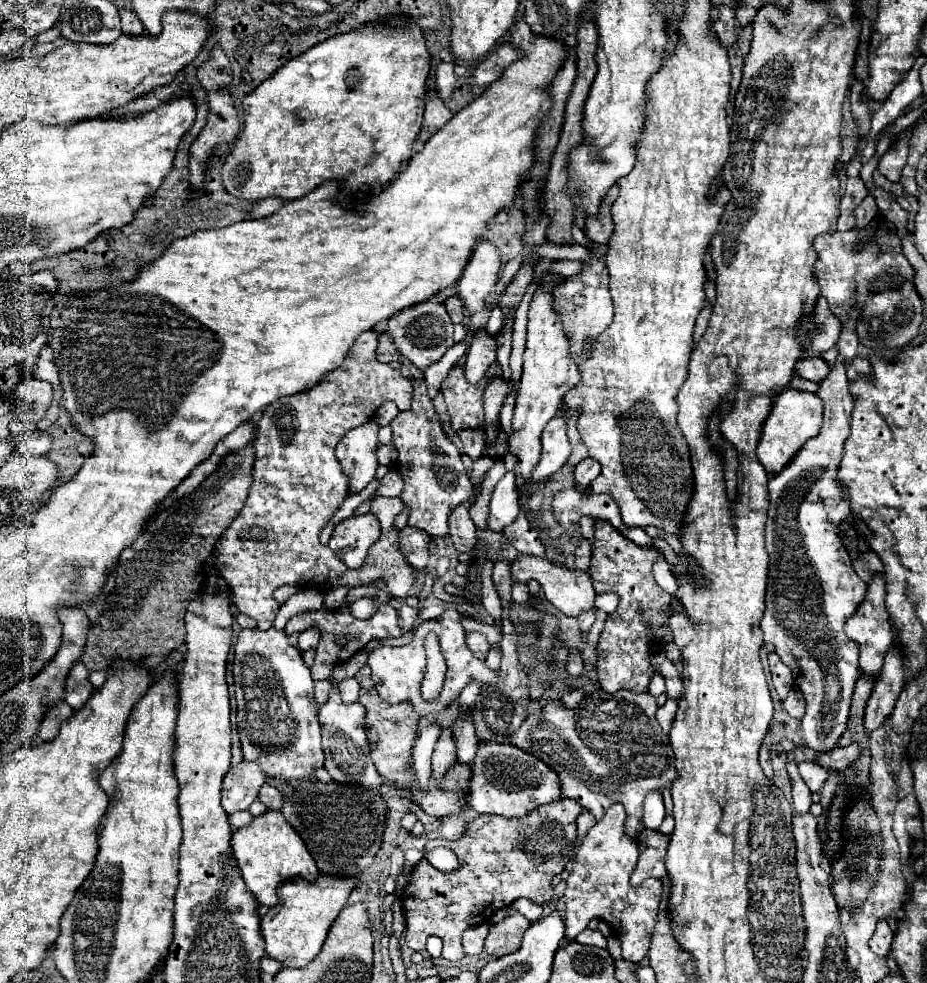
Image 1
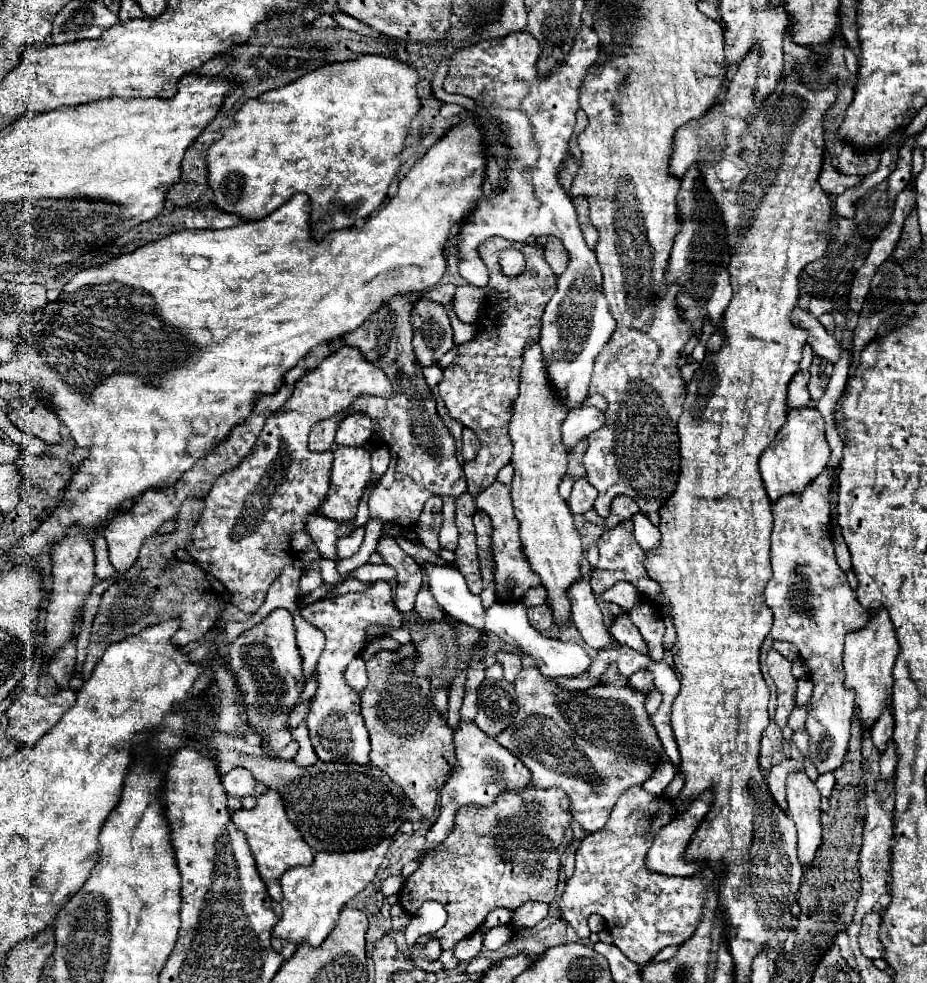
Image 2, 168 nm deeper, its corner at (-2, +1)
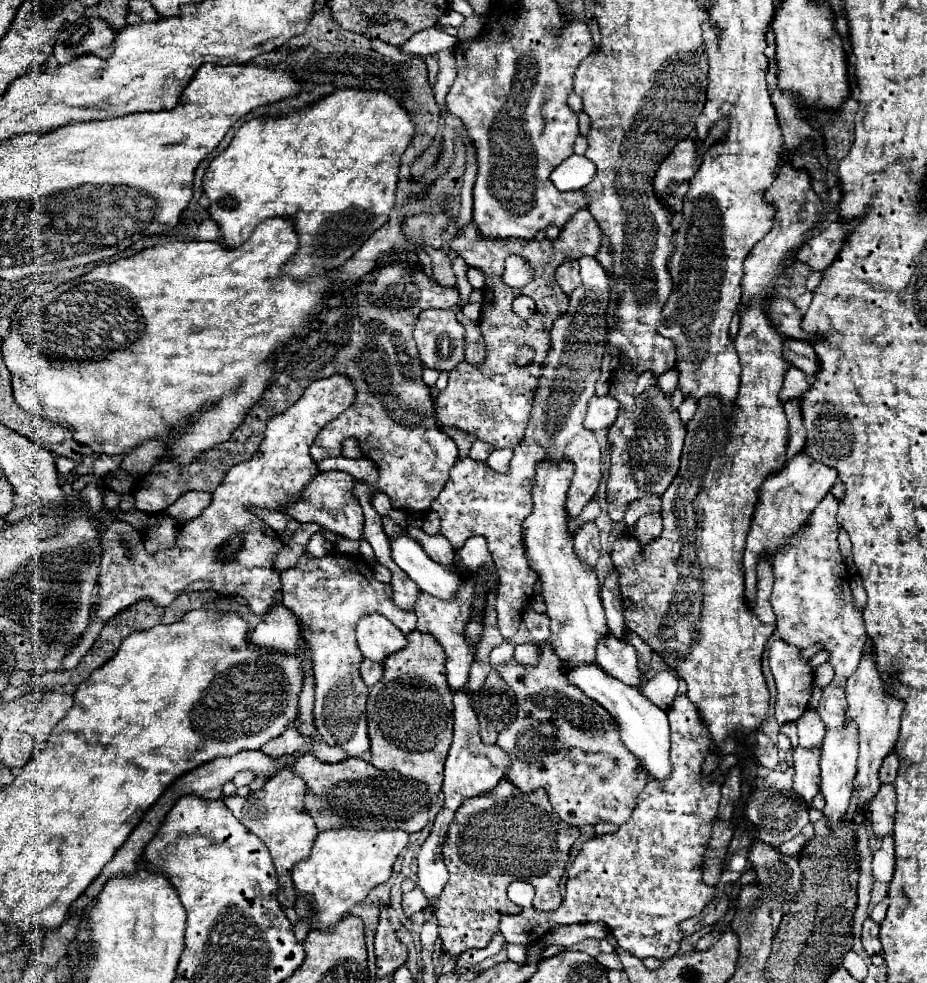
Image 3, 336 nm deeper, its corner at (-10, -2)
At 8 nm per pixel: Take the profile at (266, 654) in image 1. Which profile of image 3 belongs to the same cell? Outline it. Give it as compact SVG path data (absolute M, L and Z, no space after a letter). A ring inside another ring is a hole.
M278 602L266 612L266 616L250 632L250 636L254 644L276 648L282 652L296 652L300 640L300 626L292 612L288 612L288 608Z

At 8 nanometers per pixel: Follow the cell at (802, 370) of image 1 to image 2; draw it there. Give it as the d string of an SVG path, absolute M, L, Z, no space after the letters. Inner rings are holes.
M798 371L790 385L788 385L788 407L800 407L800 405L810 405L810 397L808 397L808 389L806 389L806 383L810 379L810 371Z

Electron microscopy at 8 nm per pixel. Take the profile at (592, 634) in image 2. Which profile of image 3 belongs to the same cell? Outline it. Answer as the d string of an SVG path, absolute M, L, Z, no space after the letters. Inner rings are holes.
M606 636L596 650L596 660L608 676L640 690L642 674L636 666L636 650L630 644L620 642L614 636Z

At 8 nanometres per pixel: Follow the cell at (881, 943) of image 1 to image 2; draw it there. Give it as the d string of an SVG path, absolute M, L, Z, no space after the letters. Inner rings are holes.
M868 913L868 917L864 917L864 925L860 929L860 949L864 955L868 955L870 959L878 959L884 955L884 947L880 945L880 915L878 913Z

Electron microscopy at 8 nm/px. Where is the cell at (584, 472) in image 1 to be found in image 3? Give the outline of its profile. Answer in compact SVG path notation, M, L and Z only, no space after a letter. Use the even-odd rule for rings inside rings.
M588 522L578 530L574 538L574 550L580 562L584 562L588 568L596 568L600 558L600 536L594 522Z

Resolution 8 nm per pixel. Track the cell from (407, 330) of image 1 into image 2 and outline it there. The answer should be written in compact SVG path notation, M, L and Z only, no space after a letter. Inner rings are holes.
M420 297L410 313L414 329L414 353L422 367L438 363L438 359L454 345L452 325L446 309L426 297Z

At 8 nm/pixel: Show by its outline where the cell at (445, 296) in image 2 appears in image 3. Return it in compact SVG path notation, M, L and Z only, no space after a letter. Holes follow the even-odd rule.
M406 250L394 264L364 274L354 286L344 290L344 302L338 308L320 312L316 318L318 326L304 336L304 344L298 350L280 348L274 354L276 368L264 394L256 400L232 436L224 444L202 452L188 466L176 462L156 462L150 472L138 480L134 490L136 508L146 514L156 514L166 510L190 490L214 492L232 466L252 458L254 452L250 450L254 450L256 440L262 440L264 426L272 416L282 414L288 406L292 406L314 380L344 374L352 380L356 398L346 412L320 430L318 440L310 446L310 454L314 460L342 456L342 442L354 438L360 440L358 444L362 454L378 466L379 479L375 487L364 480L356 480L352 486L366 518L362 538L374 548L378 564L384 564L392 572L396 604L400 608L412 608L420 588L416 588L406 572L400 572L400 568L392 564L392 558L388 556L388 536L384 534L380 516L372 506L372 494L377 489L390 496L396 510L424 514L428 512L428 504L432 504L448 482L448 472L458 460L456 442L434 424L432 394L422 382L422 360L412 338L414 322L422 310L454 308L456 302L456 290L432 284L432 280L424 274L418 264L416 250Z

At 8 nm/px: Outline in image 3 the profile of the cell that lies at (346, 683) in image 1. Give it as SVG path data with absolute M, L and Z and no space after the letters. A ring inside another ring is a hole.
M362 660L362 664L360 664L360 674L362 674L362 680L366 682L366 686L376 684L382 678L382 672L384 672L384 666L380 662Z

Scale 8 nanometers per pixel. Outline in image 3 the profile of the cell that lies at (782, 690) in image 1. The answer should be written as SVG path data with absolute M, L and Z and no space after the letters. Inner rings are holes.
M776 640L770 646L768 660L770 660L770 670L772 670L772 676L776 680L776 692L778 692L776 694L776 720L778 720L778 724L794 722L806 712L808 700L812 696L814 668L810 664L810 658L804 658L800 648L790 646L790 644L782 642L782 640Z

